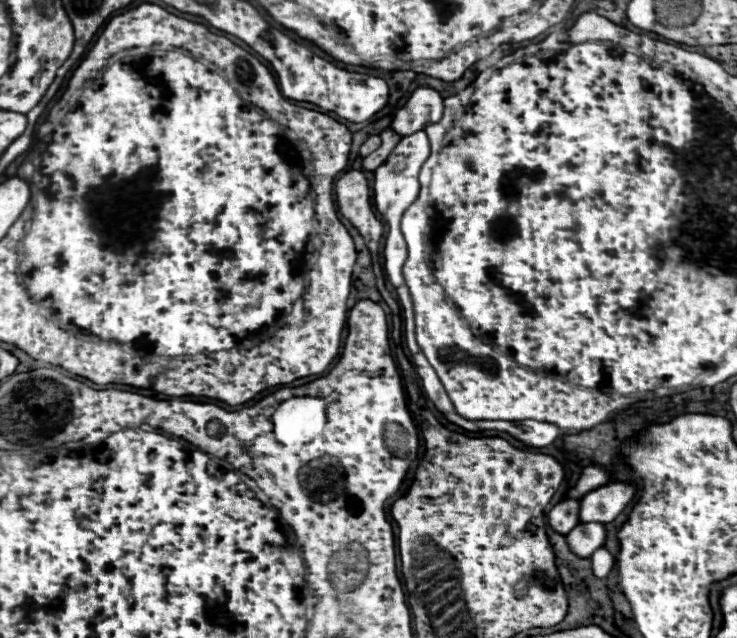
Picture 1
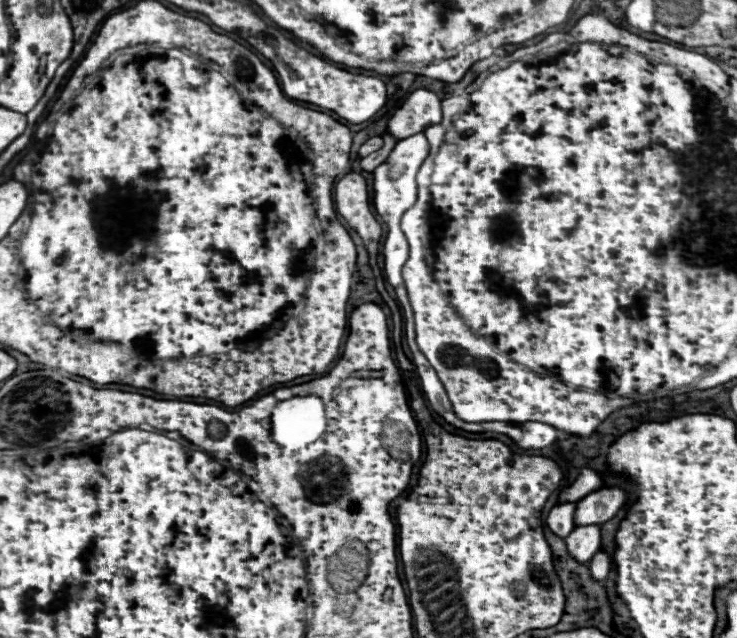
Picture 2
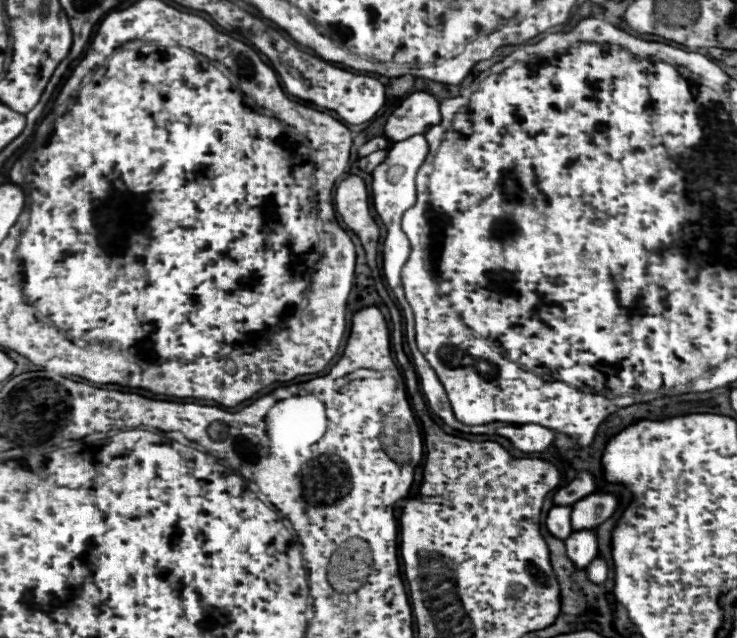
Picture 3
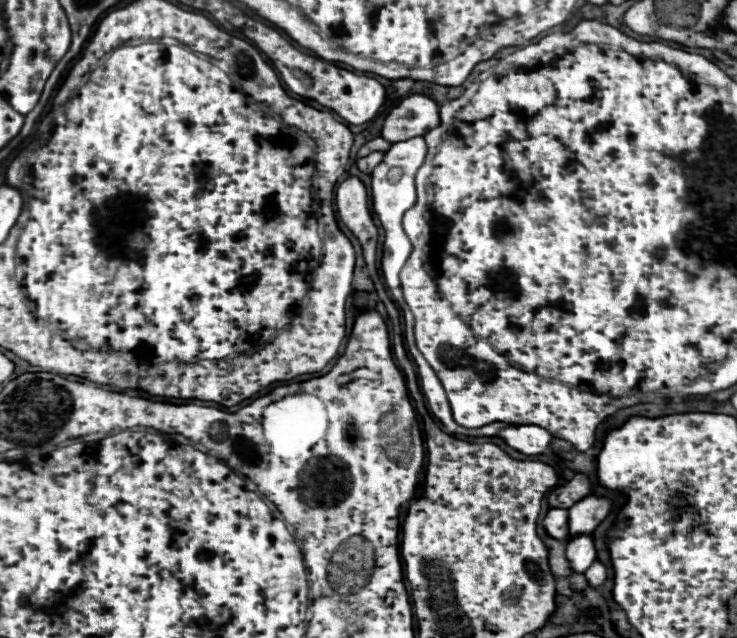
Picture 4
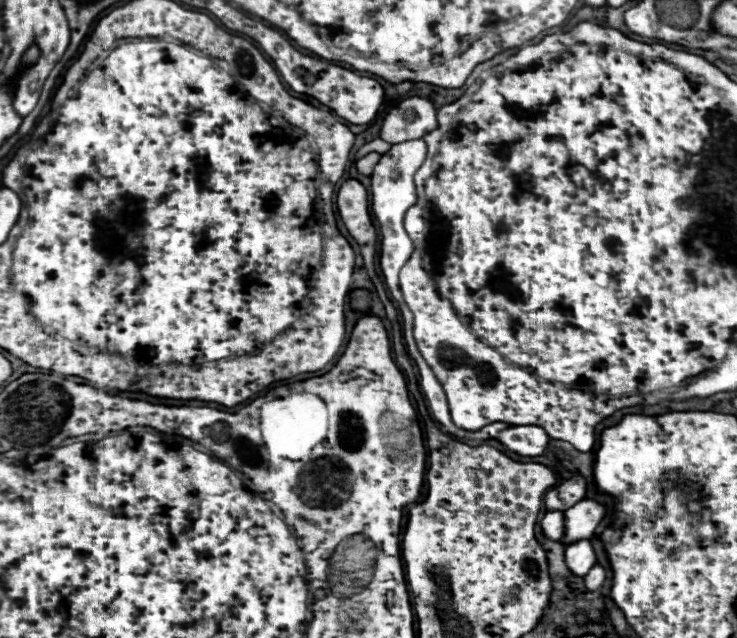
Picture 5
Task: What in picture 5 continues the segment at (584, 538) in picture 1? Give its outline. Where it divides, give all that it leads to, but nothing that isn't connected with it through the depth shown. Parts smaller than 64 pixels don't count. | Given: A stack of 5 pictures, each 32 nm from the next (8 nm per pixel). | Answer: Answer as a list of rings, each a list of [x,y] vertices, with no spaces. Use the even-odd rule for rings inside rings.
[[[578,540],[566,546],[566,564],[572,574],[586,576],[588,570],[594,566],[594,562],[596,562],[596,554],[590,540]]]

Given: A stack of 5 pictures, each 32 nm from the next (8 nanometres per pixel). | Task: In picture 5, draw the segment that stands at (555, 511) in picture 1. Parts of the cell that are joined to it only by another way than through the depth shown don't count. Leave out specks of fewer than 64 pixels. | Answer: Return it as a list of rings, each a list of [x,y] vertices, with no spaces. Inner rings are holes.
[[[548,512],[544,518],[542,518],[542,530],[548,538],[552,540],[560,540],[566,532],[564,528],[564,512]]]

